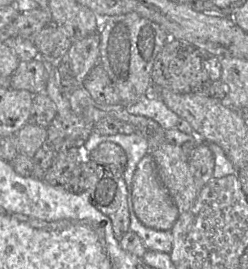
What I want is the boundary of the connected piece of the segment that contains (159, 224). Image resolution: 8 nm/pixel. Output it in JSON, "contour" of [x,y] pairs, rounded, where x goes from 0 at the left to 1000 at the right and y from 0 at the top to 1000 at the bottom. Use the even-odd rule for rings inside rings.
{"contour":[[[593,569],[556,606],[532,669],[532,758],[565,825],[625,855],[690,855],[722,781],[649,680],[625,599]]]}

